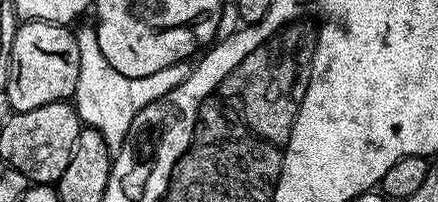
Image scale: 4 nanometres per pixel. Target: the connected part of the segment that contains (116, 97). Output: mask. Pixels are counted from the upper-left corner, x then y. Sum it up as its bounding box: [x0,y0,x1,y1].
[74,24,189,151]

